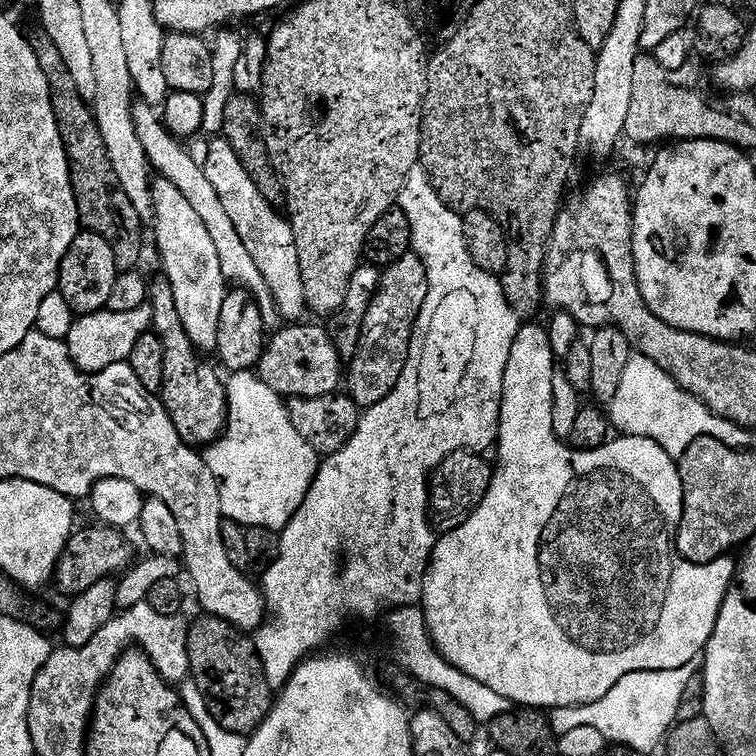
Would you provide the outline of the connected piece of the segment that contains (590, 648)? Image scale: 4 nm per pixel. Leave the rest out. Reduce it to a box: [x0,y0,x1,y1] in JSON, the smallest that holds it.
[422,322,737,710]

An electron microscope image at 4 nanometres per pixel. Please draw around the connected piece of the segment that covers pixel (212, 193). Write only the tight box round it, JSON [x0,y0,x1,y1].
[132,102,282,330]

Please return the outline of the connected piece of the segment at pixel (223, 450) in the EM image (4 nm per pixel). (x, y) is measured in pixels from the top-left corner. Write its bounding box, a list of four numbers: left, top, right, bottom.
[202,371,318,534]

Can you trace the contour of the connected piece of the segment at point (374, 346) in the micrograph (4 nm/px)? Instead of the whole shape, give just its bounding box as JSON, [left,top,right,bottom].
[346,250,428,410]

